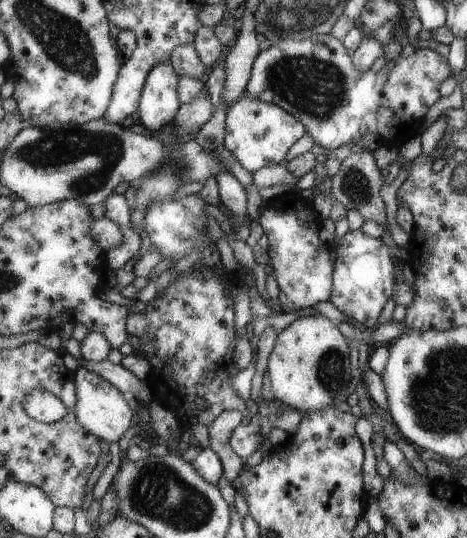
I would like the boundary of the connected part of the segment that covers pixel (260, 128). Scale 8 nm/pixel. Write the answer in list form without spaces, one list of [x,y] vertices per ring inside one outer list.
[[[244,92],[240,98],[228,108],[226,117],[224,118],[224,147],[232,156],[241,164],[247,172],[253,174],[261,167],[274,165],[284,162],[285,152],[289,147],[306,133],[304,124],[294,117],[292,114],[285,112],[277,105],[261,103],[255,98],[247,97]]]

